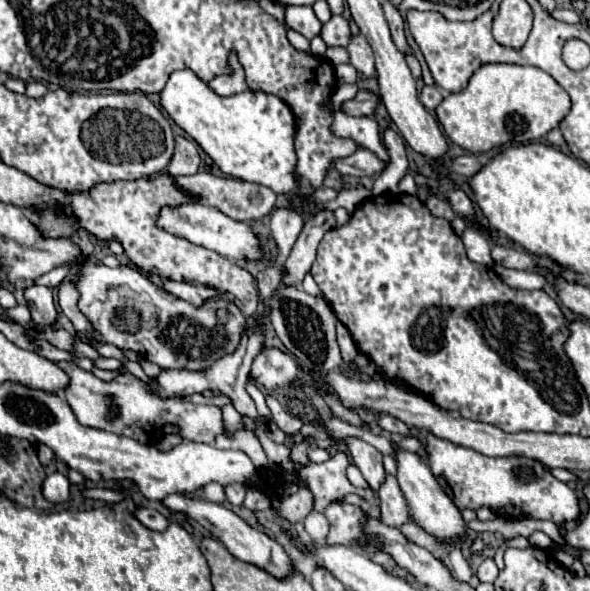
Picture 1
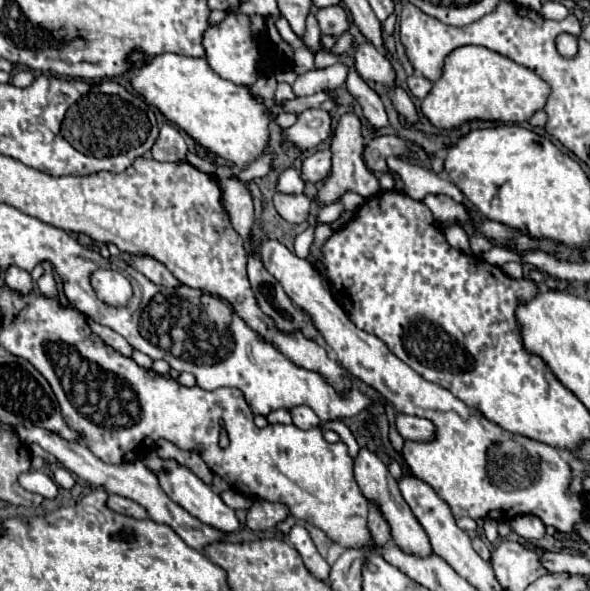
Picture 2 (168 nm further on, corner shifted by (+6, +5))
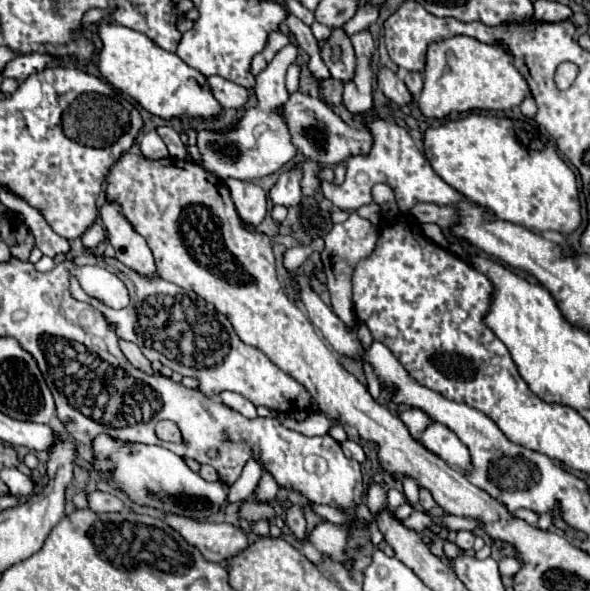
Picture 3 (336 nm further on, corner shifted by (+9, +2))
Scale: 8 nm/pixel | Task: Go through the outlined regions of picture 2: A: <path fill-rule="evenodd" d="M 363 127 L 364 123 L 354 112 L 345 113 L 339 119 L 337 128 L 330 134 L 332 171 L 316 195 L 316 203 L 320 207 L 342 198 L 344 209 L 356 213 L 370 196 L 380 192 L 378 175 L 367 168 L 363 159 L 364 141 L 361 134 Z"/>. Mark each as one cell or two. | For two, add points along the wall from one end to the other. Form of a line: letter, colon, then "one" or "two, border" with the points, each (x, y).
A: two, border (342, 197), (348, 190), (352, 190), (366, 199)

